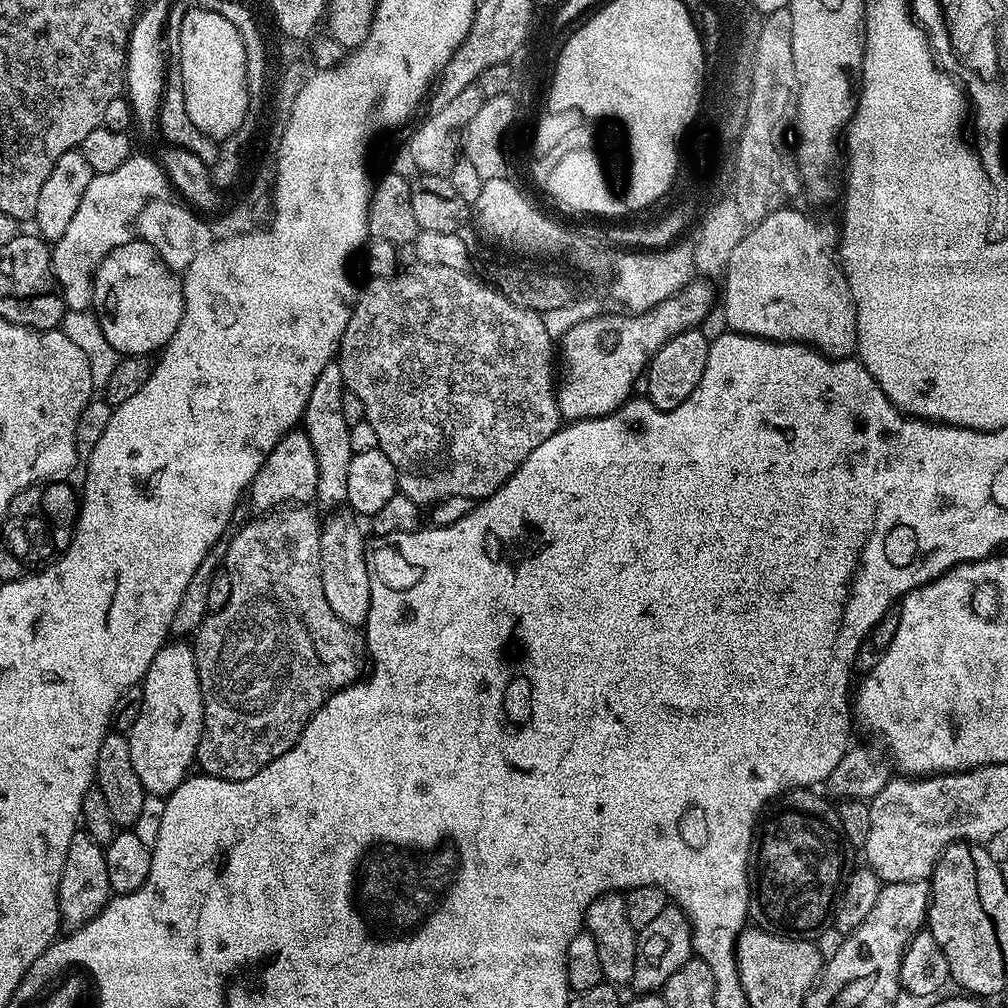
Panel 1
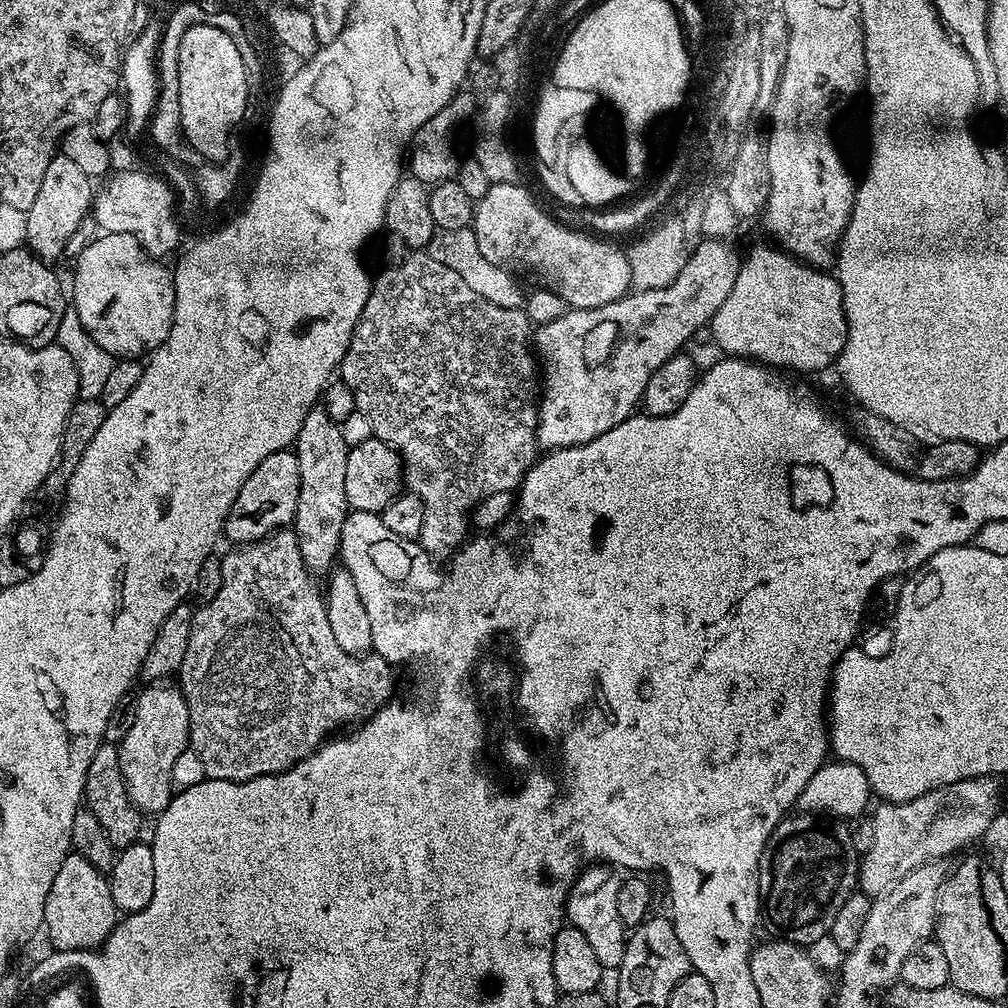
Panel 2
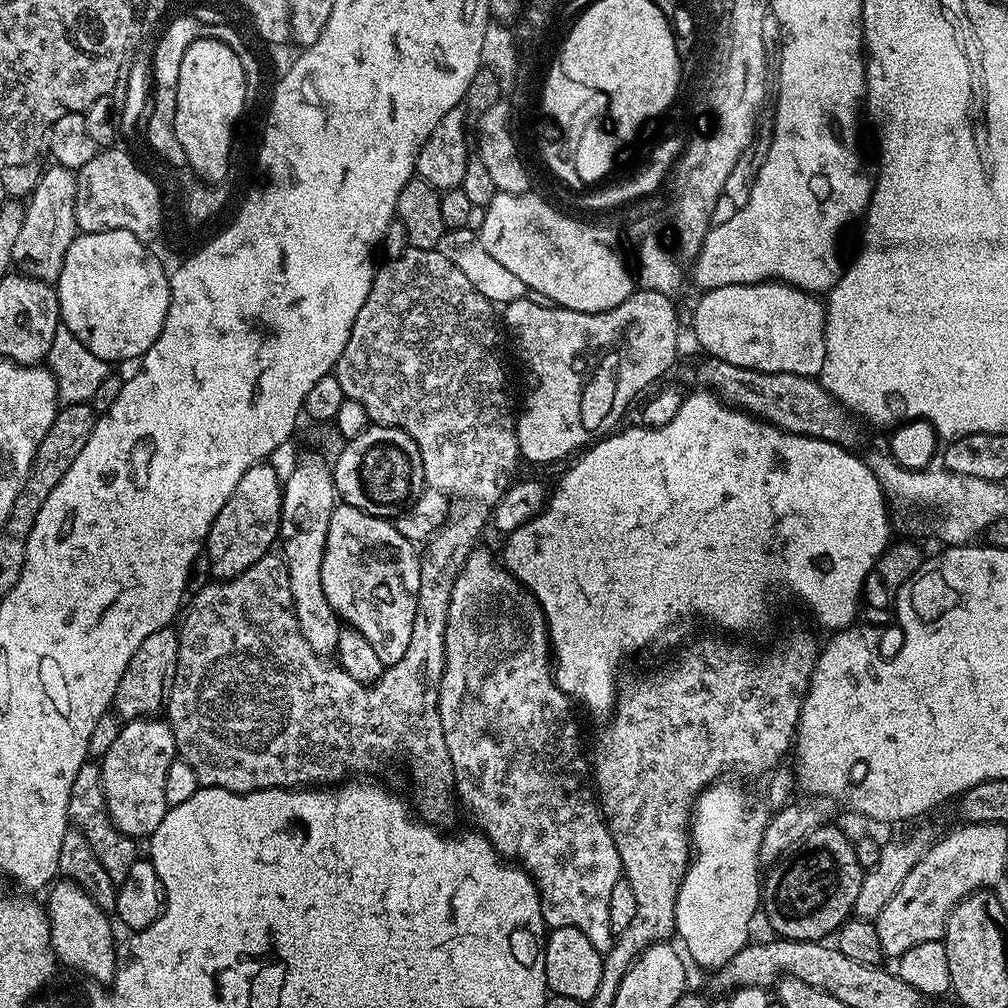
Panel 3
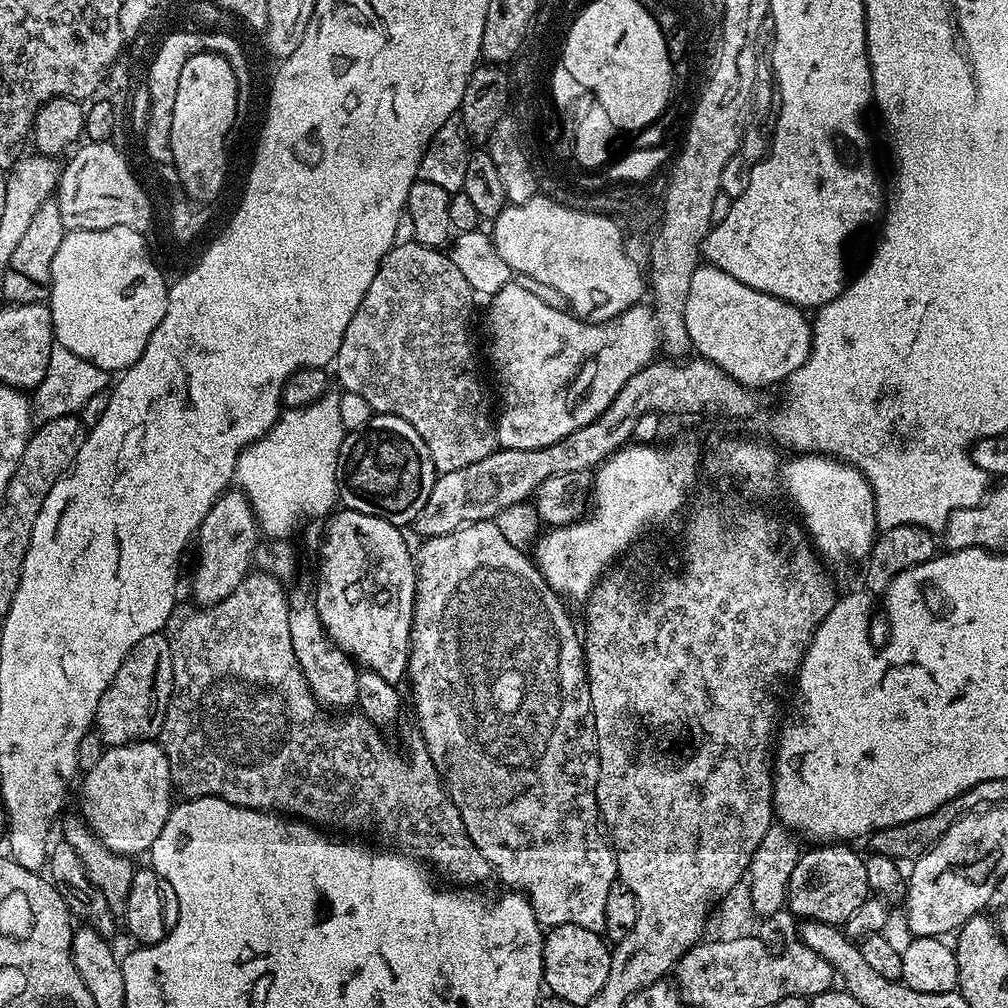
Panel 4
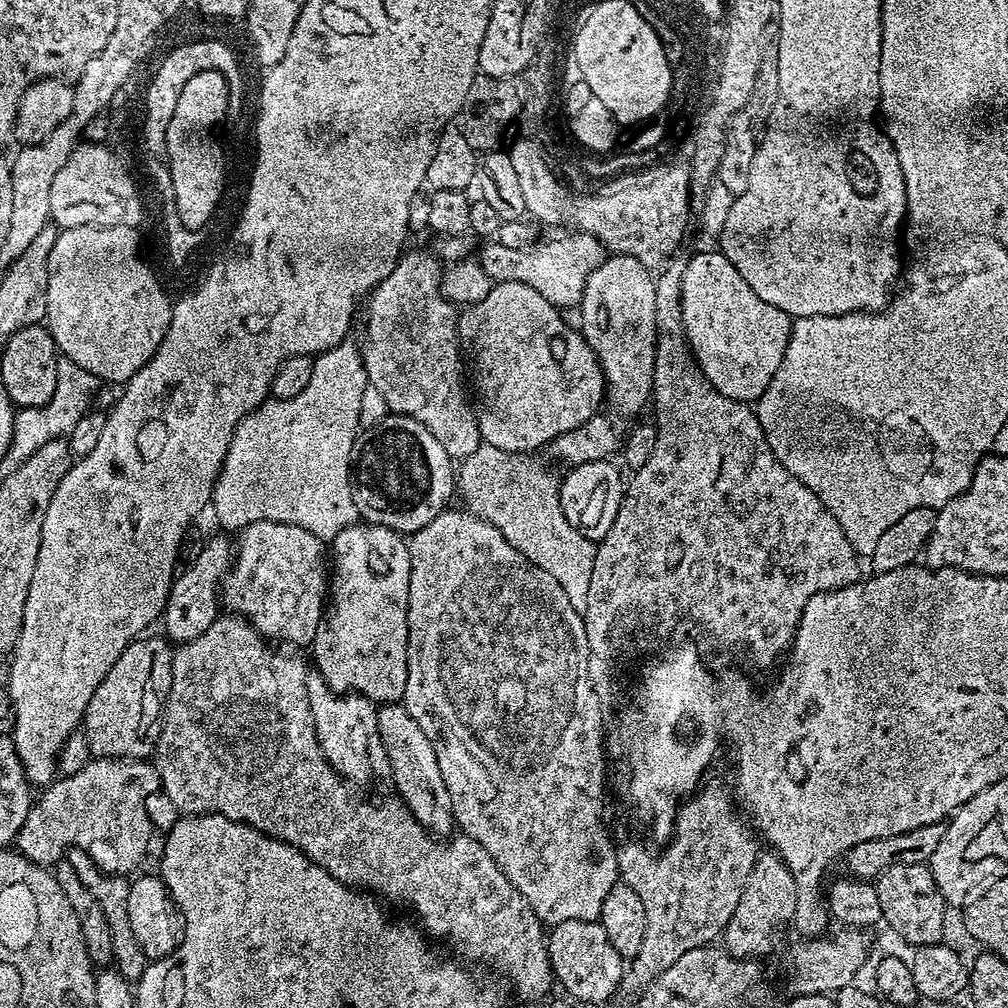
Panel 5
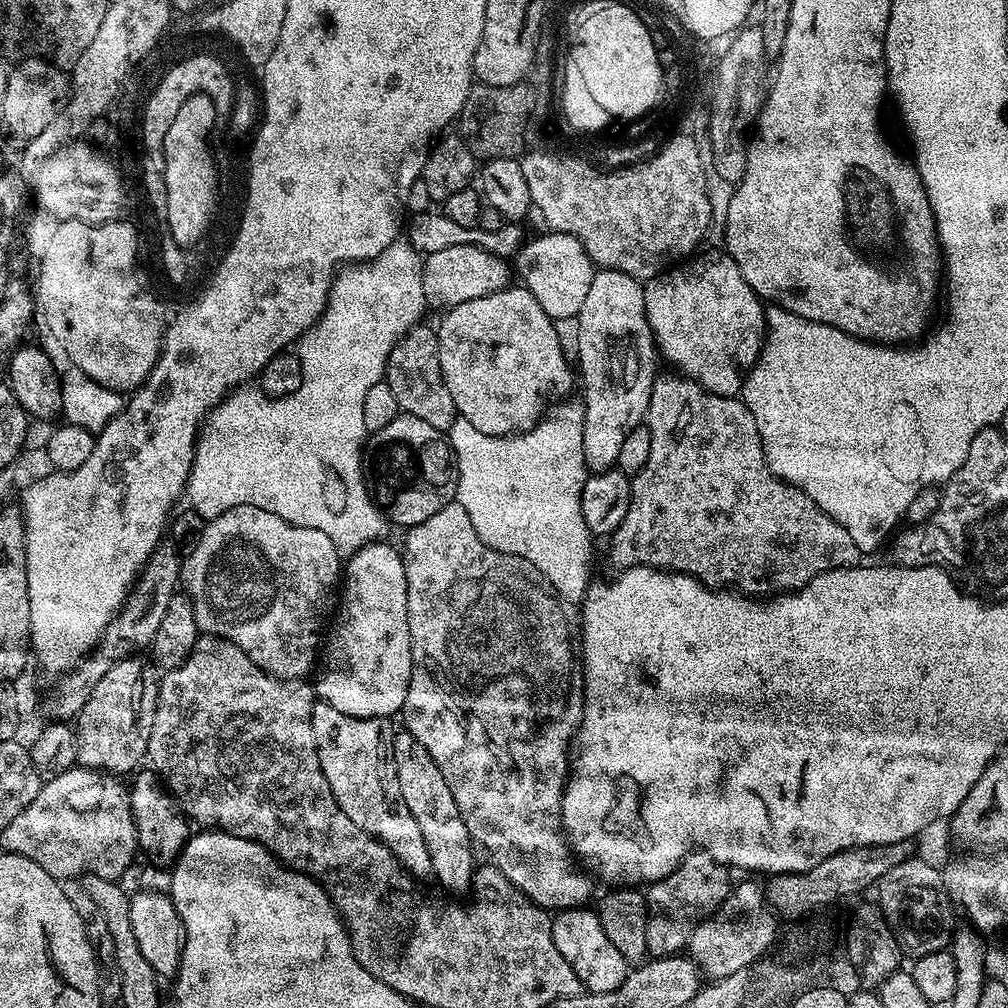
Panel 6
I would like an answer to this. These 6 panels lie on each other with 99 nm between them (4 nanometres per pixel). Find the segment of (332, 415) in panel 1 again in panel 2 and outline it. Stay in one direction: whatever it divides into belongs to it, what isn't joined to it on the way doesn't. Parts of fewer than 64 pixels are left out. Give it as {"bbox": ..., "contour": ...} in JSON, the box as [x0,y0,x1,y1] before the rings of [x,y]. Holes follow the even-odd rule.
{"bbox":[291,406,350,578],"contour":[[[323,406],[311,408],[302,422],[302,430],[298,430],[298,438],[294,445],[294,451],[298,458],[300,485],[298,486],[298,506],[291,527],[298,538],[298,550],[302,554],[302,562],[316,578],[327,577],[333,571],[340,555],[342,522],[348,517],[350,511],[346,498],[346,458],[348,457],[348,450],[346,442],[342,442],[340,425],[332,421],[330,414],[326,414]]]}

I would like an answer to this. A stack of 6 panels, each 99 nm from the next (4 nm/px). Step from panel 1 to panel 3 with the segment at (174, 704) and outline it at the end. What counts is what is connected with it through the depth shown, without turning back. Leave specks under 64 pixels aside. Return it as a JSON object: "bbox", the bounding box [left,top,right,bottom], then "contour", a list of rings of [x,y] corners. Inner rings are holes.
{"bbox":[99,718,177,838],"contour":[[[164,718],[129,720],[113,738],[99,761],[102,790],[114,826],[133,838],[151,837],[170,807],[168,771],[177,759],[172,725]]]}

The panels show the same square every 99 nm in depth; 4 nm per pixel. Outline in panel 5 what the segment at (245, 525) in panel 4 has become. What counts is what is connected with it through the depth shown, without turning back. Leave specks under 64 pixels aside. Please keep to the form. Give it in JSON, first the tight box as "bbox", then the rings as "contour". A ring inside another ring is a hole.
{"bbox":[162,536,234,646],"contour":[[[212,536],[203,541],[200,552],[187,561],[188,569],[177,575],[168,591],[168,601],[162,617],[163,635],[173,645],[179,646],[192,642],[198,634],[210,630],[210,626],[218,615],[218,589],[224,579],[225,572],[230,567],[234,555],[234,544],[224,536]]]}

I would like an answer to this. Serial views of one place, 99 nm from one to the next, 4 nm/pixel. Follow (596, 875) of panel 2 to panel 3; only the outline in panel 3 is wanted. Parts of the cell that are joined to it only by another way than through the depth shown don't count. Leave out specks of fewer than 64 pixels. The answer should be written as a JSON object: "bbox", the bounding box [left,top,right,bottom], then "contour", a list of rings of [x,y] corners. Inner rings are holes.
{"bbox":[438,550,622,954],"contour":[[[474,550],[464,563],[464,569],[454,582],[454,590],[448,607],[446,618],[446,634],[444,635],[444,673],[440,679],[440,693],[438,694],[438,714],[442,722],[442,734],[446,738],[446,750],[450,750],[450,762],[456,775],[455,795],[464,803],[466,811],[472,815],[477,829],[488,837],[501,857],[511,858],[519,867],[531,876],[540,892],[542,918],[549,929],[577,928],[590,938],[594,950],[606,954],[614,943],[614,933],[610,922],[610,890],[614,890],[616,883],[622,878],[620,855],[612,837],[612,829],[597,801],[591,787],[584,788],[584,779],[590,776],[590,760],[584,757],[580,749],[580,728],[576,725],[576,716],[571,712],[573,701],[556,684],[554,675],[554,656],[550,651],[548,638],[548,623],[544,620],[544,612],[535,599],[522,587],[515,576],[511,576],[508,569],[501,566],[488,552]]]}

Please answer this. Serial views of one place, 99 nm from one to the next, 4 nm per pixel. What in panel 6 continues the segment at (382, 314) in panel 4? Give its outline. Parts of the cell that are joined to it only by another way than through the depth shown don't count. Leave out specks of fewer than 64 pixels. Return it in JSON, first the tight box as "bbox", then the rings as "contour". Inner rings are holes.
{"bbox":[386,324,457,433],"contour":[[[417,324],[394,346],[388,359],[386,382],[390,390],[394,390],[394,398],[398,398],[401,413],[422,418],[422,422],[430,422],[430,426],[447,433],[457,419],[456,407],[454,398],[450,398],[450,390],[446,390],[446,382],[442,378],[436,328],[427,328],[426,324]]]}

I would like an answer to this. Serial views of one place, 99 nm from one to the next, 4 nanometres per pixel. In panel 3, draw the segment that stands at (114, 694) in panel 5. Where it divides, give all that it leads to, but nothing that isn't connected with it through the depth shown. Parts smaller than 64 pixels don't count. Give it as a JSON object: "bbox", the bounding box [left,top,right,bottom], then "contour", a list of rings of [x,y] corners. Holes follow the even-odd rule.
{"bbox":[114,626,178,721],"contour":[[[169,626],[162,630],[154,630],[138,650],[134,650],[134,658],[126,666],[126,674],[122,674],[122,682],[118,682],[118,690],[114,701],[114,712],[121,716],[121,721],[152,718],[156,712],[168,703],[168,695],[172,689],[172,679],[178,658],[178,632]]]}

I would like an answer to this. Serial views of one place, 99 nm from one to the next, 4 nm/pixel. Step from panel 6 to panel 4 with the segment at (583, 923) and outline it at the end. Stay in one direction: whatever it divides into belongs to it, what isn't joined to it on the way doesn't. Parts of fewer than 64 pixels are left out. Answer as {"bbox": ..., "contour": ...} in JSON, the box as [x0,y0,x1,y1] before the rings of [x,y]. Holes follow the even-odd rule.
{"bbox":[544,924,611,1006],"contour":[[[573,924],[547,929],[544,937],[544,988],[553,996],[566,998],[566,1002],[587,1006],[598,990],[602,990],[611,961],[609,941],[601,933]]]}

